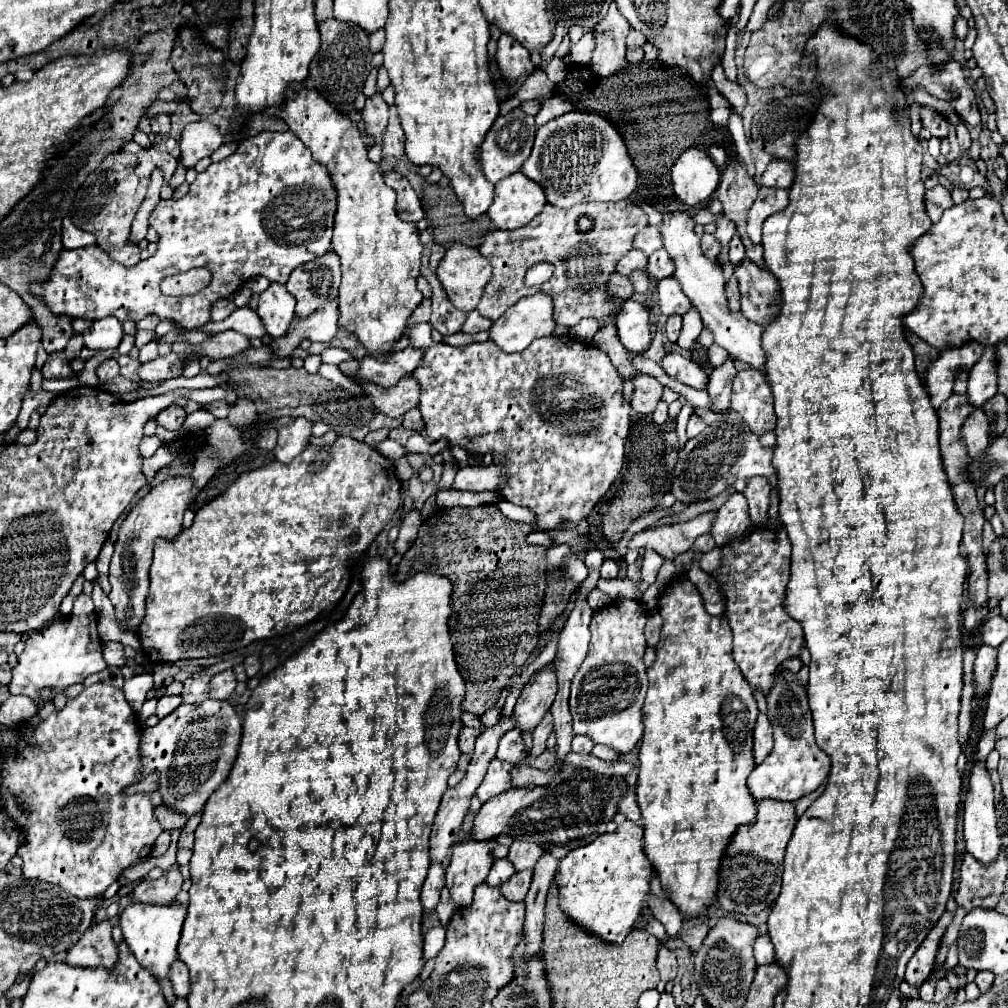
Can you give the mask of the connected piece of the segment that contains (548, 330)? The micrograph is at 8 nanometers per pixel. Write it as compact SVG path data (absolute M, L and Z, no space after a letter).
M534 293L530 297L520 299L516 305L512 305L498 321L494 321L492 329L490 329L490 339L506 353L520 353L524 351L534 339L538 337L550 337L556 329L554 317L552 317L554 305L552 305L552 297L548 293Z

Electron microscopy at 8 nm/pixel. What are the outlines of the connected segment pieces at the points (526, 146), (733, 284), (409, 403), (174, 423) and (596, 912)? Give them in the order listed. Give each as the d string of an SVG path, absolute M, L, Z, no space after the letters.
M514 107L510 113L506 115L500 115L492 129L488 131L482 147L480 147L480 165L484 169L484 175L488 181L492 183L498 183L500 179L512 175L512 173L518 173L524 165L524 161L530 157L530 151L532 151L532 145L534 145L534 135L536 135L536 123L534 123L534 117L526 115L522 111L522 107Z
M734 275L726 281L726 297L728 297L730 309L740 311L740 291L738 291L738 281Z
M350 375L354 381L358 381L362 385L362 389L368 389L374 395L368 395L374 405L378 407L378 411L386 413L388 417L402 417L406 411L418 407L418 399L420 399L420 385L414 377L404 377L398 381L396 387L388 387L388 389L380 389L380 387L372 387L372 383L358 379L358 375Z
M170 405L168 409L164 409L164 411L160 411L160 413L156 415L158 425L164 427L164 429L168 429L168 431L180 431L184 419L186 419L186 413L184 413L184 409L178 407L178 405Z
M624 821L614 833L604 833L604 835L596 837L592 843L570 851L560 861L556 879L554 879L556 887L560 889L560 911L574 925L578 925L586 933L598 937L600 941L610 943L610 945L620 945L626 939L626 935L632 931L634 921L642 913L644 899L650 893L650 879L654 875L656 873L642 849L642 827L632 821Z

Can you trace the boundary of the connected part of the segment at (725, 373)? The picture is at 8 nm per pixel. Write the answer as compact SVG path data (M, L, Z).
M728 359L724 365L712 369L710 383L708 383L708 395L712 403L712 411L728 411L730 409L730 395L732 395L732 381L736 377L734 359Z

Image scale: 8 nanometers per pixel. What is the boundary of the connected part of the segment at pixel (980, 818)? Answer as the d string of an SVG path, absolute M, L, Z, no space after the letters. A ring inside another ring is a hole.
M976 761L972 767L972 775L970 775L970 783L968 783L968 791L966 791L966 799L964 799L964 841L966 841L966 849L968 853L972 853L980 863L988 865L998 857L998 849L1000 849L1000 837L996 831L996 809L994 809L994 787L986 769L984 761Z

